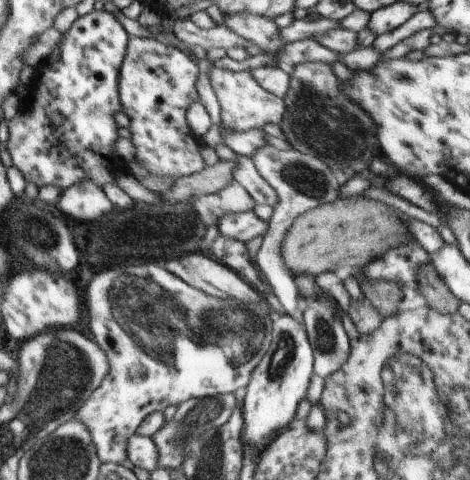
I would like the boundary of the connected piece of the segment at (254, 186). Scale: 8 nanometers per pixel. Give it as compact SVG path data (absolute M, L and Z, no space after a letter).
M239 157L232 177L246 189L256 204L274 208L278 203L276 191L260 176L250 157Z

